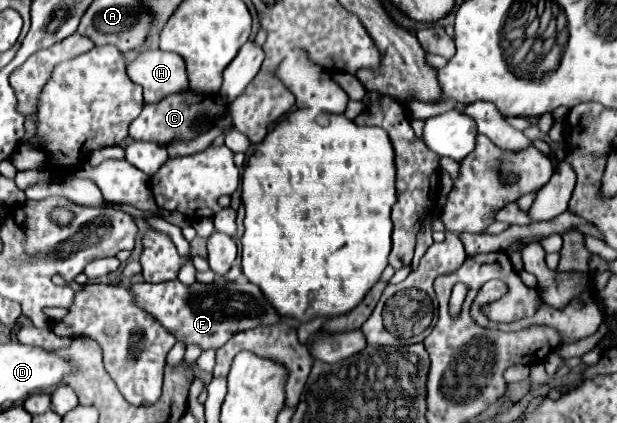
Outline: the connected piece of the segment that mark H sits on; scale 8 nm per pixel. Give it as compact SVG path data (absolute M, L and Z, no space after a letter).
M160 49L140 53L136 61L128 65L128 77L144 89L146 103L158 103L172 93L188 91L184 59Z

